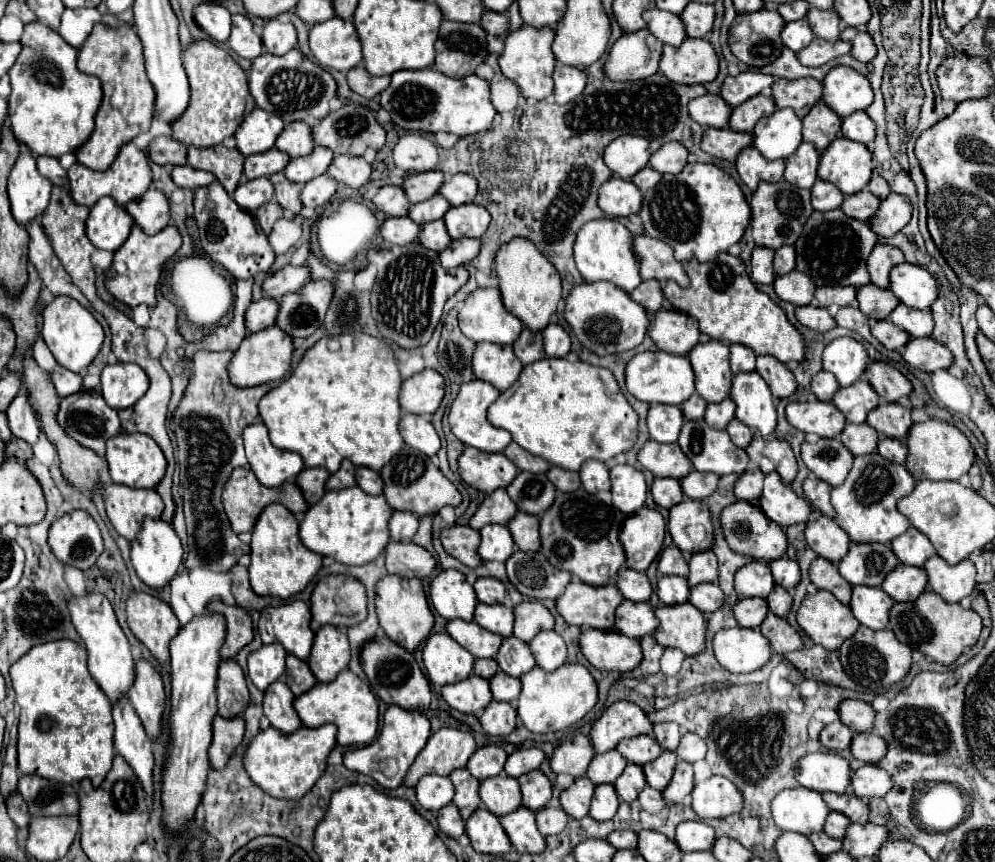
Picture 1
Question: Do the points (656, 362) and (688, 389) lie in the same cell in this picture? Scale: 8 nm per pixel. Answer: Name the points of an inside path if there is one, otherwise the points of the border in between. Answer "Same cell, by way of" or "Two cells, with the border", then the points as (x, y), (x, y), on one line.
Same cell, by way of (663, 367), (675, 378)

